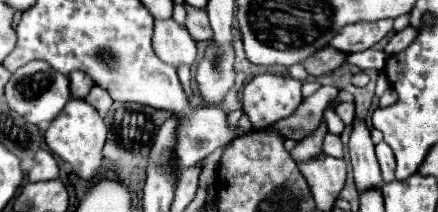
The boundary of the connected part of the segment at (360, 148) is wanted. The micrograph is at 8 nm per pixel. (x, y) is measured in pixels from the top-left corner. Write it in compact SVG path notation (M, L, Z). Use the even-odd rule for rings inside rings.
M354 118L348 146L350 146L350 162L358 192L382 186L384 180L380 176L378 160L374 154L374 142L370 138L370 128L364 118Z

